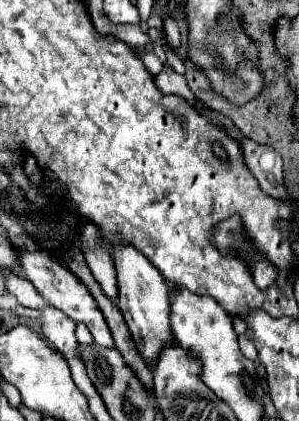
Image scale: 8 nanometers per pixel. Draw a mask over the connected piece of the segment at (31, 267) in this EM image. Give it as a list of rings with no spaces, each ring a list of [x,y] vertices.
[[[16,248],[16,256],[18,256],[18,266],[20,266],[20,274],[24,278],[28,278],[34,288],[38,290],[38,294],[54,308],[62,310],[64,314],[68,314],[74,322],[82,322],[88,326],[88,330],[94,336],[94,342],[98,342],[100,346],[110,346],[112,348],[112,338],[110,338],[110,330],[106,326],[106,320],[102,318],[102,312],[98,310],[98,304],[94,302],[94,298],[90,296],[90,292],[86,290],[86,286],[82,286],[82,282],[66,268],[62,268],[60,262],[54,262],[54,258],[50,258],[48,254],[38,254],[30,252],[26,248]]]

